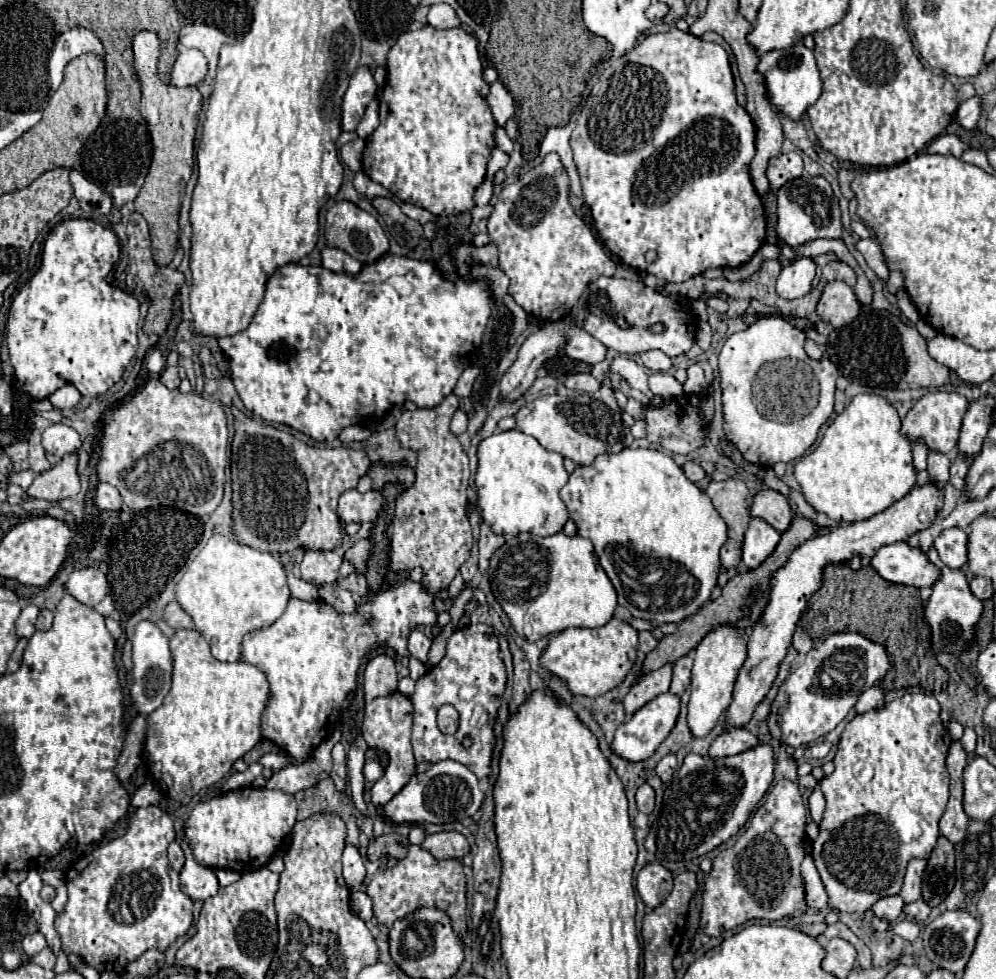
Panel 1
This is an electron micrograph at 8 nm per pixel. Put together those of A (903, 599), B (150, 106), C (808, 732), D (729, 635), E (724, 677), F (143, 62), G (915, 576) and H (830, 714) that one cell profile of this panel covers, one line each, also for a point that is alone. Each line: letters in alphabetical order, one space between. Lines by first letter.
A
B F
C H
D E
G

